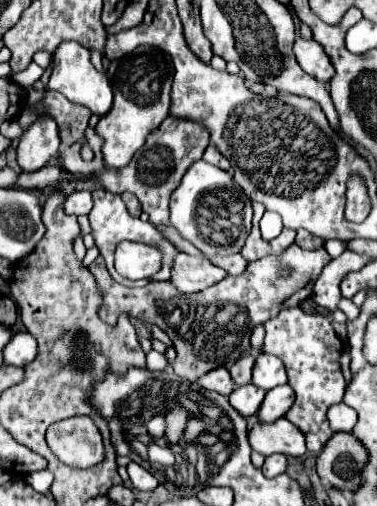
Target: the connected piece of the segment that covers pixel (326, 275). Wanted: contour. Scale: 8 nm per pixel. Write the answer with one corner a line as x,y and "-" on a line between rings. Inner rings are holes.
345,250
341,256
333,258
321,272
321,276
315,282
313,288
313,300
325,308
329,308
331,312
337,310
337,302
341,300
341,292
339,292
339,284
345,278
345,274
361,270
361,256

